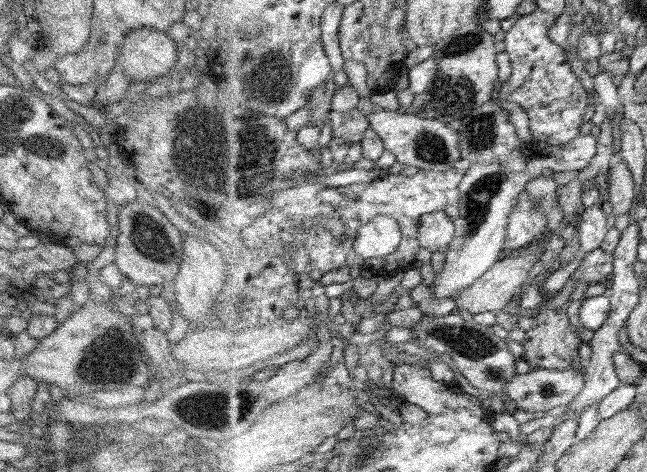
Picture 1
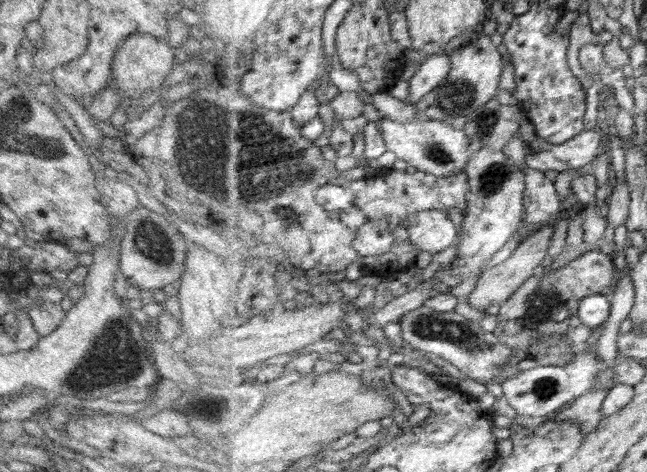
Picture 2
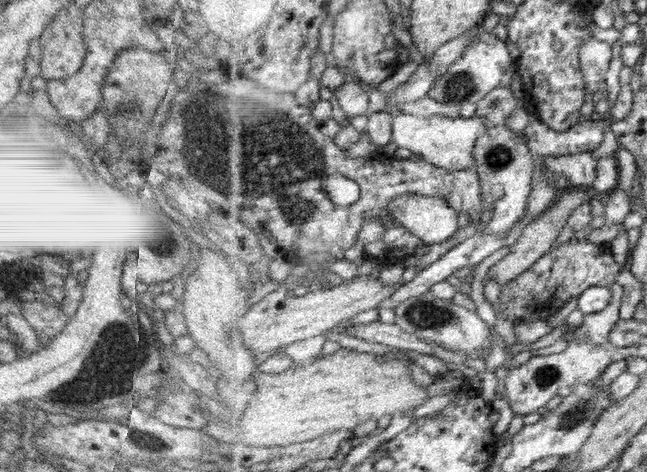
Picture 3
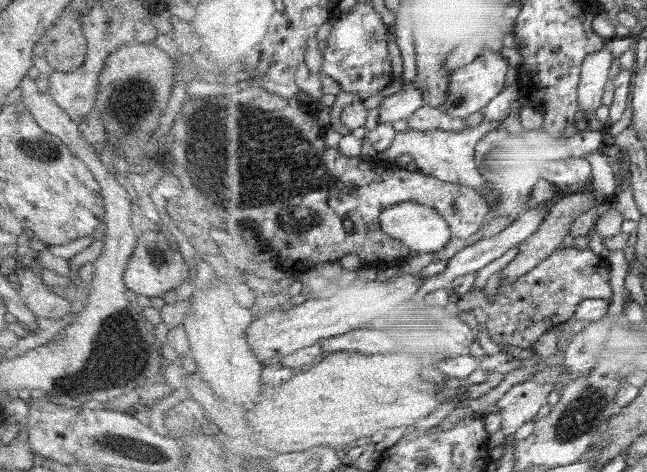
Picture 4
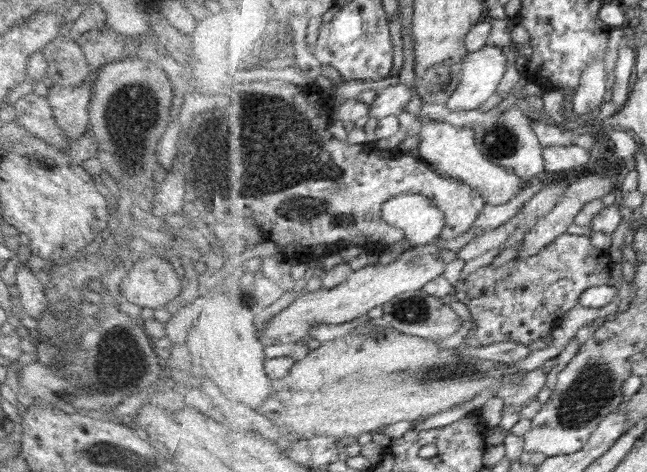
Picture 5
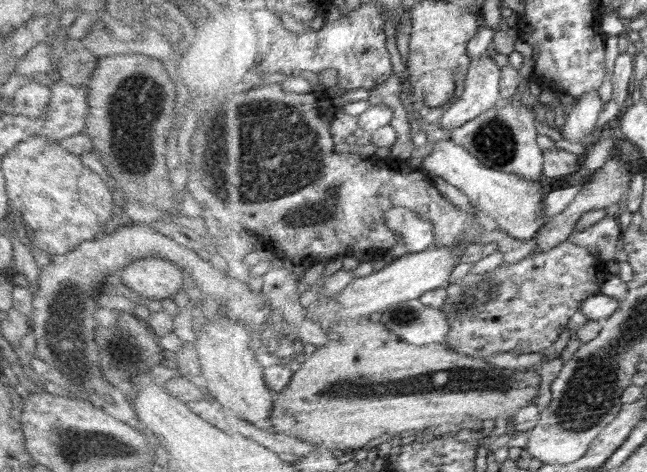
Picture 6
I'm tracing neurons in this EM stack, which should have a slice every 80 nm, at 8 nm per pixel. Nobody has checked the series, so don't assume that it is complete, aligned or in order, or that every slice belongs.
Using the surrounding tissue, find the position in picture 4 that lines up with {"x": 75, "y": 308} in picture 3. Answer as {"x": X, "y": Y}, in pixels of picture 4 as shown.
{"x": 77, "y": 298}

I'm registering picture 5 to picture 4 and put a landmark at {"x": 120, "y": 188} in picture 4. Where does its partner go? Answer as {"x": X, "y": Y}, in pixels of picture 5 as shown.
{"x": 118, "y": 198}

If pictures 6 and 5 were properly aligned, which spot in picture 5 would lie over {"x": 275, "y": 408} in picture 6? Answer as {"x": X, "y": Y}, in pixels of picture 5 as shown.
{"x": 277, "y": 398}

